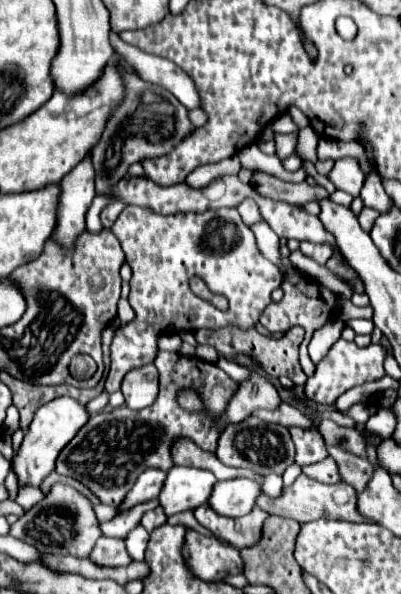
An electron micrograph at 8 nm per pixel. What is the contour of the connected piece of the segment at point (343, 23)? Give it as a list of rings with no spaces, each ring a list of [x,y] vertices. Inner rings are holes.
[[[338,17],[336,19],[336,31],[344,37],[344,39],[354,39],[356,37],[356,25],[352,19],[348,17]]]

